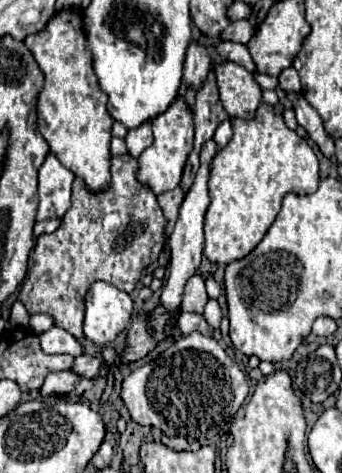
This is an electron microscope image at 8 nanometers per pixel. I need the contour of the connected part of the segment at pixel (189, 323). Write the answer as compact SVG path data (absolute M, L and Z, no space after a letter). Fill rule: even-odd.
M181 313L178 319L178 326L182 335L189 335L193 331L198 331L203 335L209 333L209 325L207 325L205 317L199 315L199 313Z

